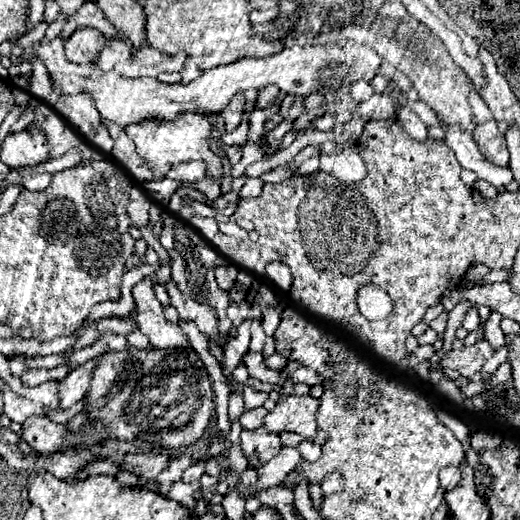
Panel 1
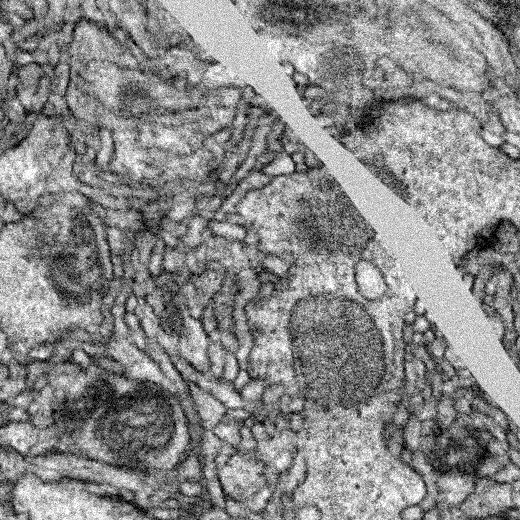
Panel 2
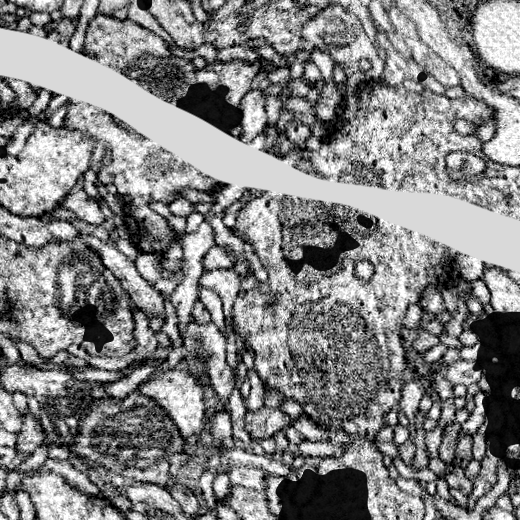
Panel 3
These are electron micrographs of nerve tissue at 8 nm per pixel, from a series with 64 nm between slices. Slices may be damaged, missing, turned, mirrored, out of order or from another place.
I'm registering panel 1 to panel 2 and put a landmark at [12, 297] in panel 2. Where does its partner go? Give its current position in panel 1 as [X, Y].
[35, 280]

